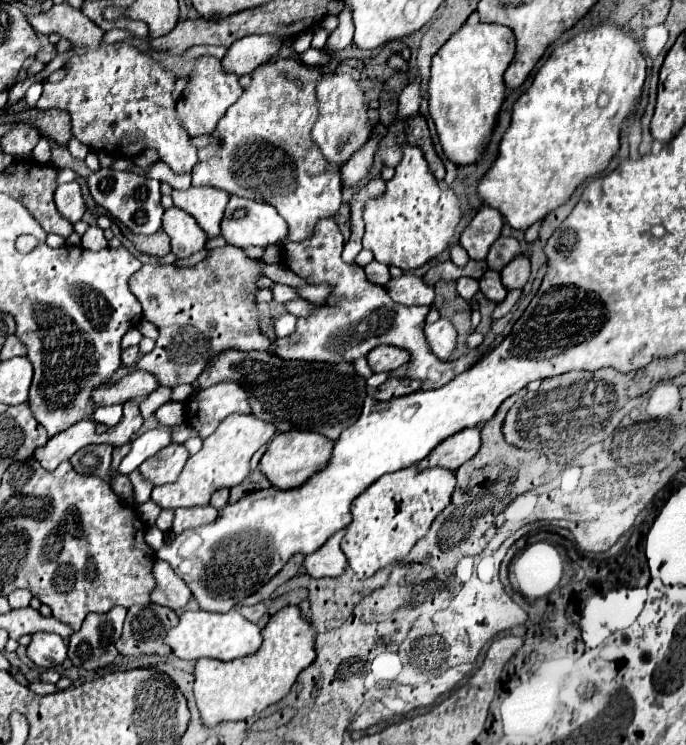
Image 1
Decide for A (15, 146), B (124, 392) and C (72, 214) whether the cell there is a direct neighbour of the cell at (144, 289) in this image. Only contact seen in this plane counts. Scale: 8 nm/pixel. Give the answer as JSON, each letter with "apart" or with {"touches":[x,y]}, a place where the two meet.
{"A":"apart","B":{"touches":[151,372]},"C":"apart"}

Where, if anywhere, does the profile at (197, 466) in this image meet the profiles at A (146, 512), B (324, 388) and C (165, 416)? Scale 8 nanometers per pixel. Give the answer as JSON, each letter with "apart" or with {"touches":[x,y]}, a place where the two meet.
{"A":{"touches":[155,503]},"B":{"touches":[265,421]},"C":"apart"}

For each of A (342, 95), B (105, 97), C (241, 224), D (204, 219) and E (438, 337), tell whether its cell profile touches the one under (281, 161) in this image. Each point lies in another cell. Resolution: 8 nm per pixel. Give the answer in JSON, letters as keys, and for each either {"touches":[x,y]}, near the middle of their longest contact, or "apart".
{"A":{"touches":[314,124]},"B":{"touches":[198,159]},"C":{"touches":[272,207]},"D":{"touches":[211,188]},"E":{"touches":[310,236]}}

